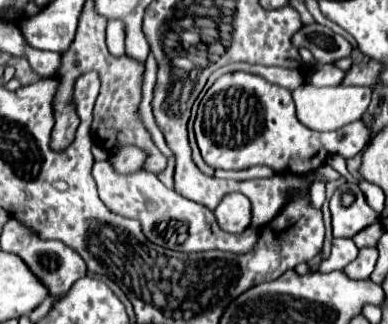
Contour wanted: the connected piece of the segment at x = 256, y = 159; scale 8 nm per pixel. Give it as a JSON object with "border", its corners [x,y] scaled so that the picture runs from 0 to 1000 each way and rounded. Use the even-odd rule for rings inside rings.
{"border":[[[593,222],[546,259],[510,327],[500,407],[521,488],[546,519],[629,525],[691,512],[706,531],[747,537],[794,537],[856,475],[907,488],[948,451],[959,420],[938,370],[835,414],[789,395],[763,358],[747,278],[696,265],[680,241],[639,222]]]}

